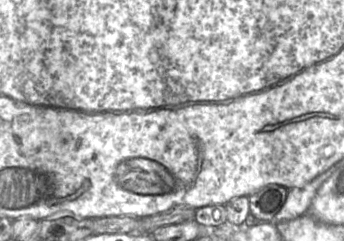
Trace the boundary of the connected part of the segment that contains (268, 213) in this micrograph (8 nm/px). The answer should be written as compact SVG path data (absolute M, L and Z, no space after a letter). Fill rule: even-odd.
M269 184L254 190L246 195L247 214L262 222L272 221L285 203L287 192L287 188L278 184Z

